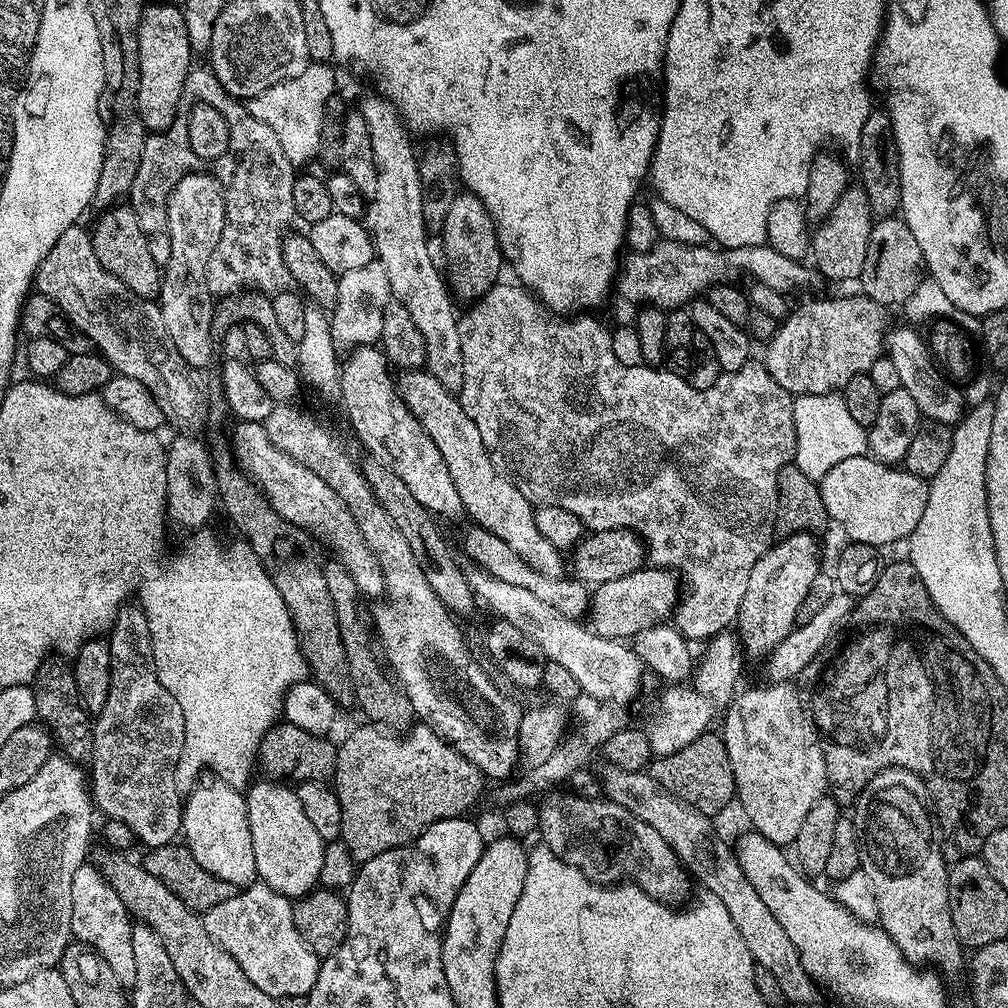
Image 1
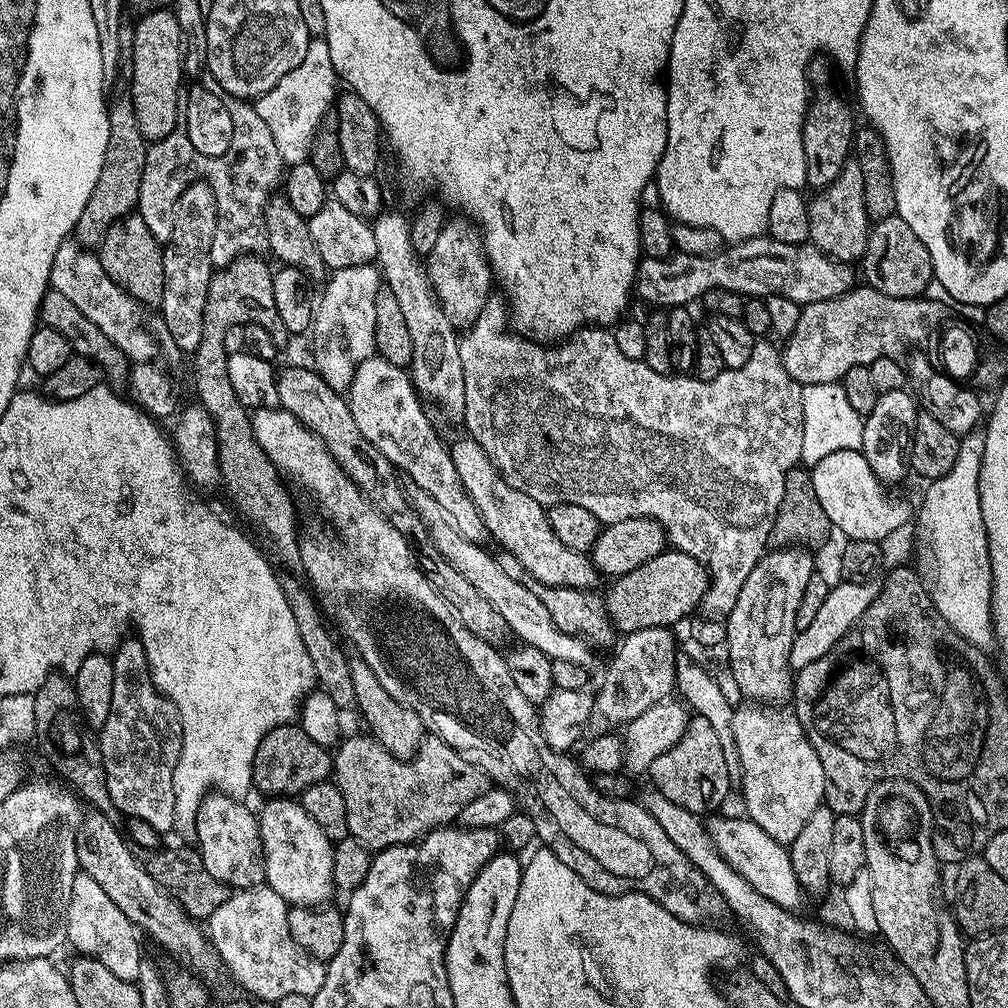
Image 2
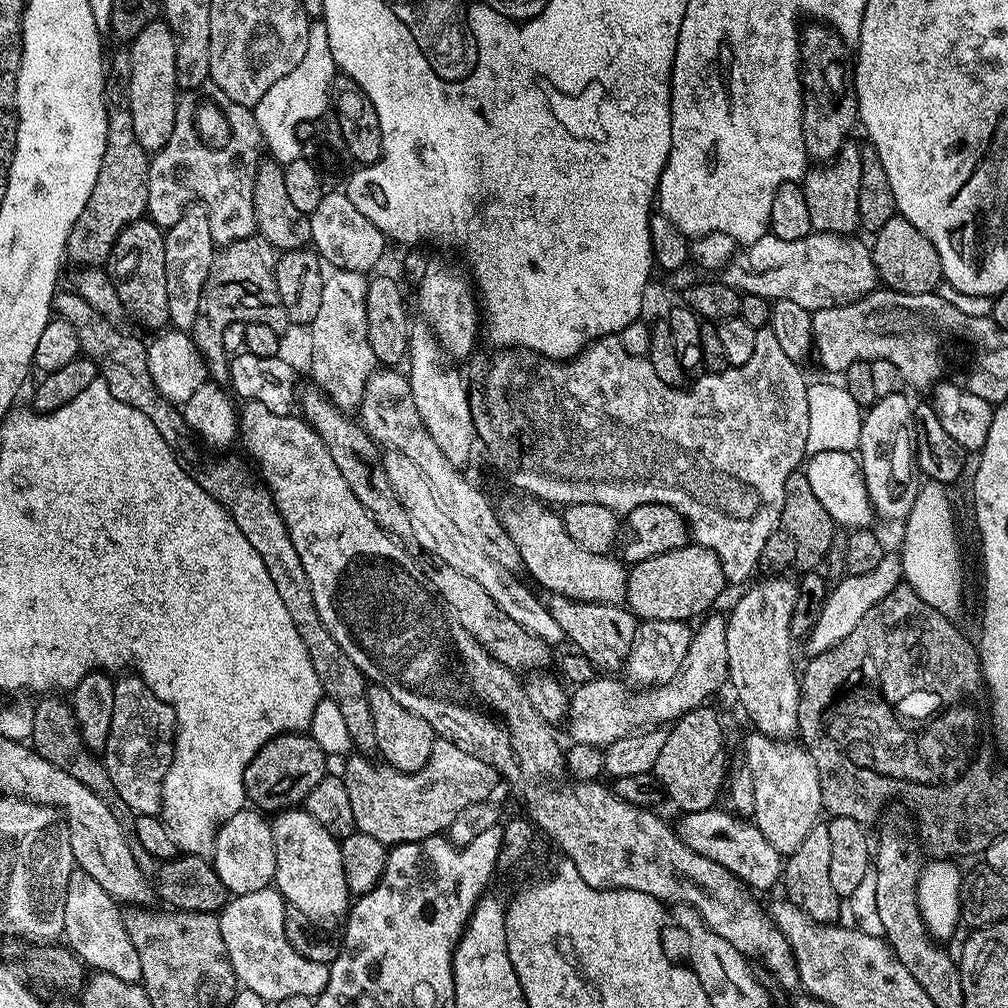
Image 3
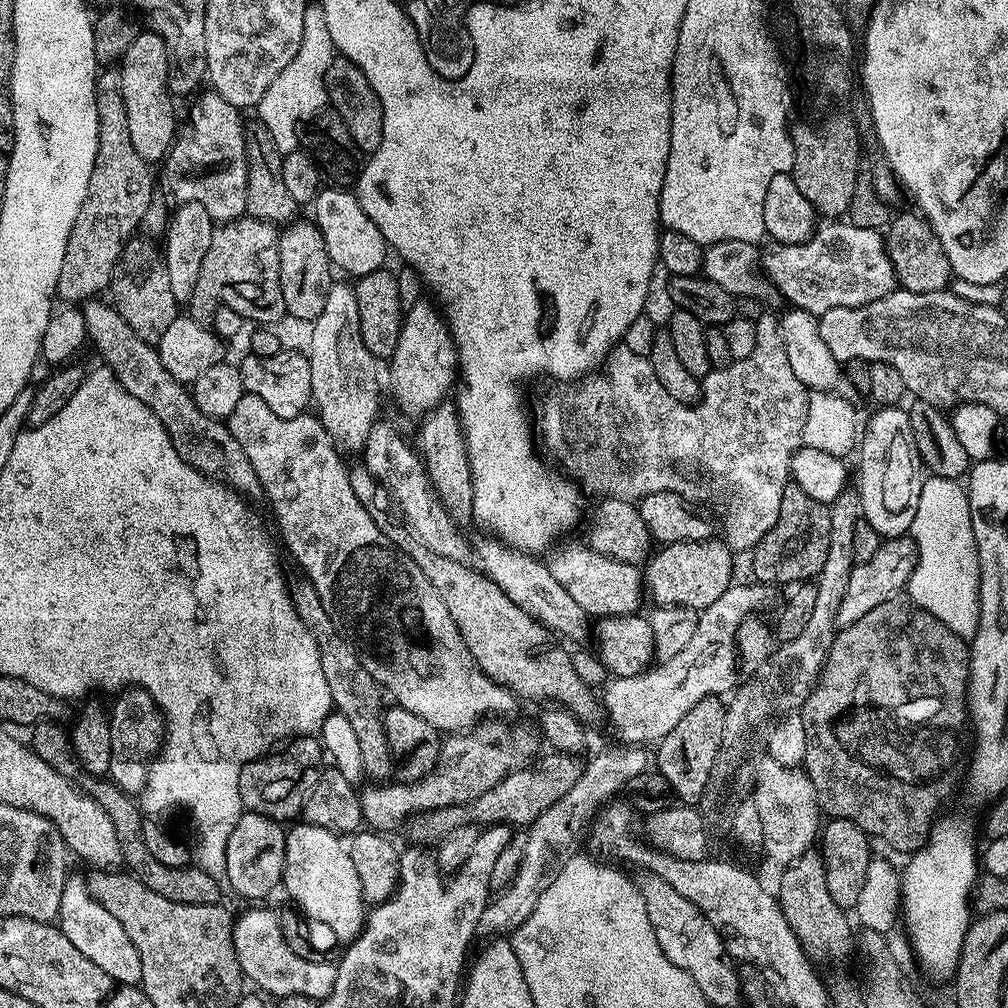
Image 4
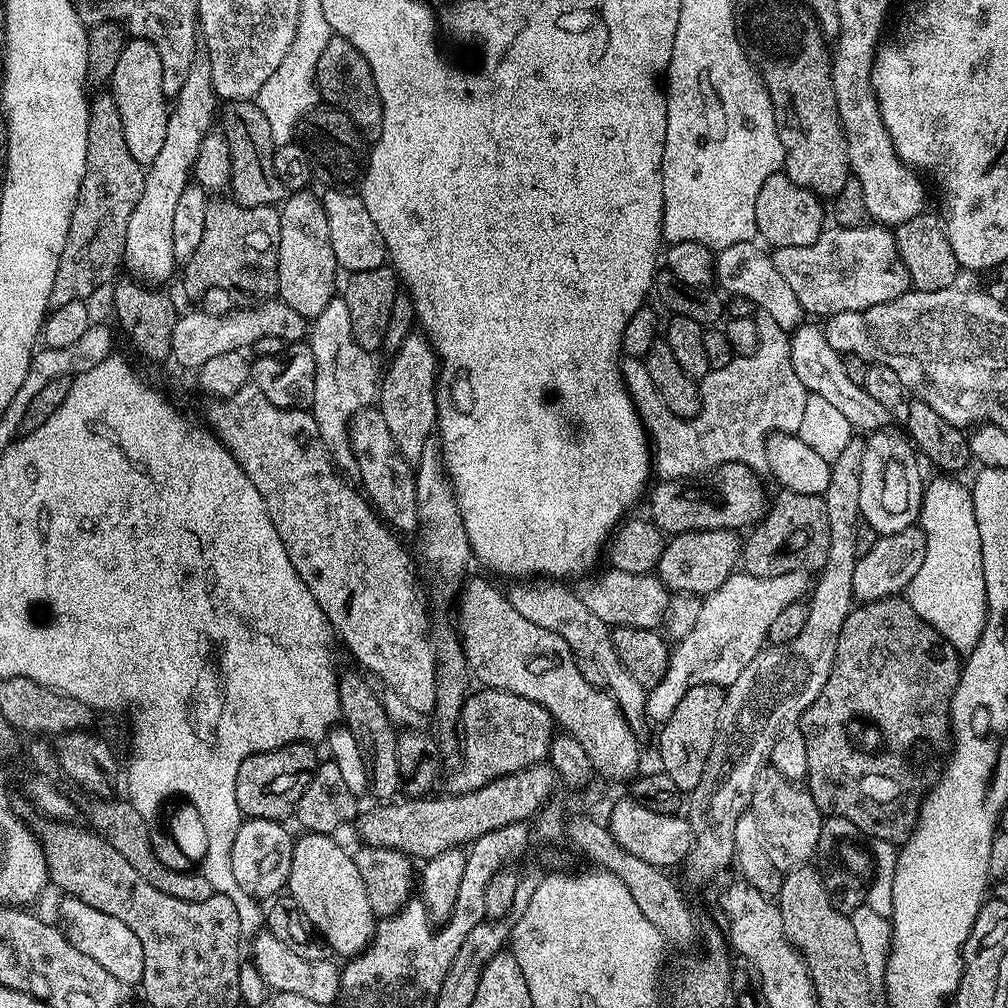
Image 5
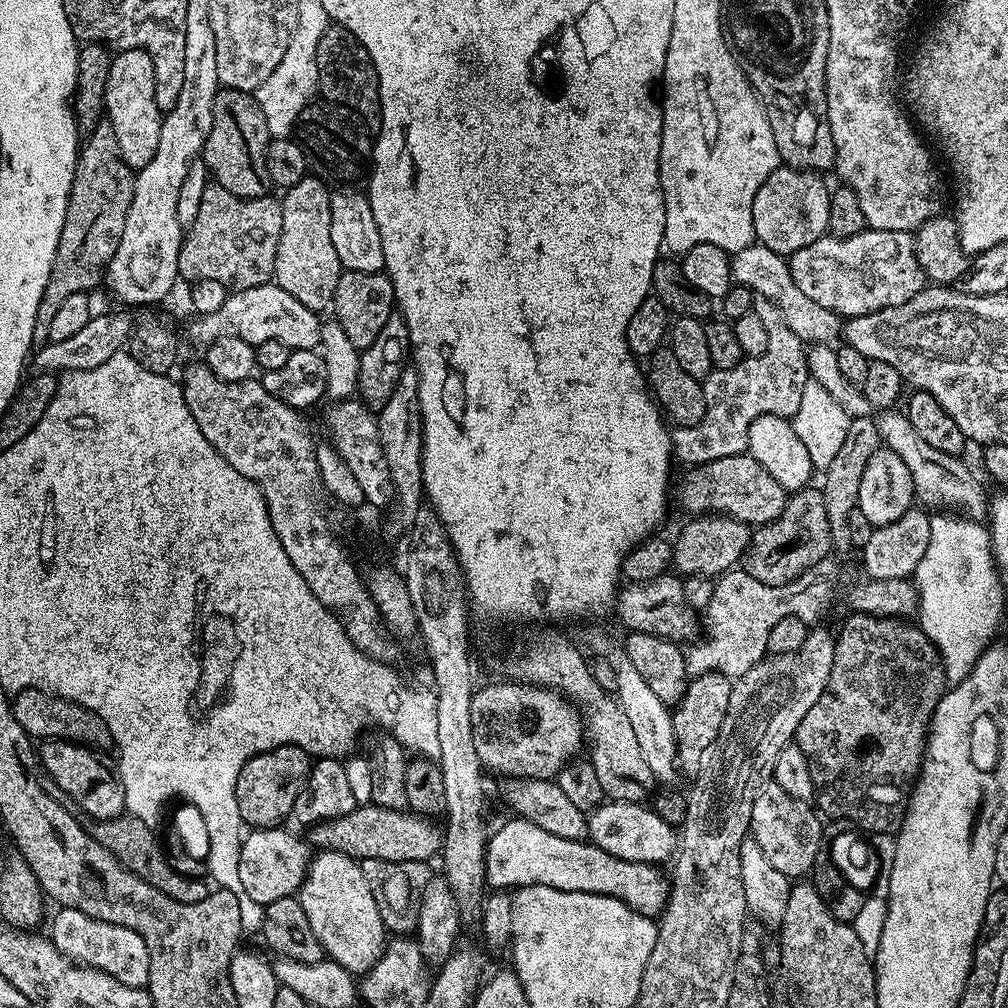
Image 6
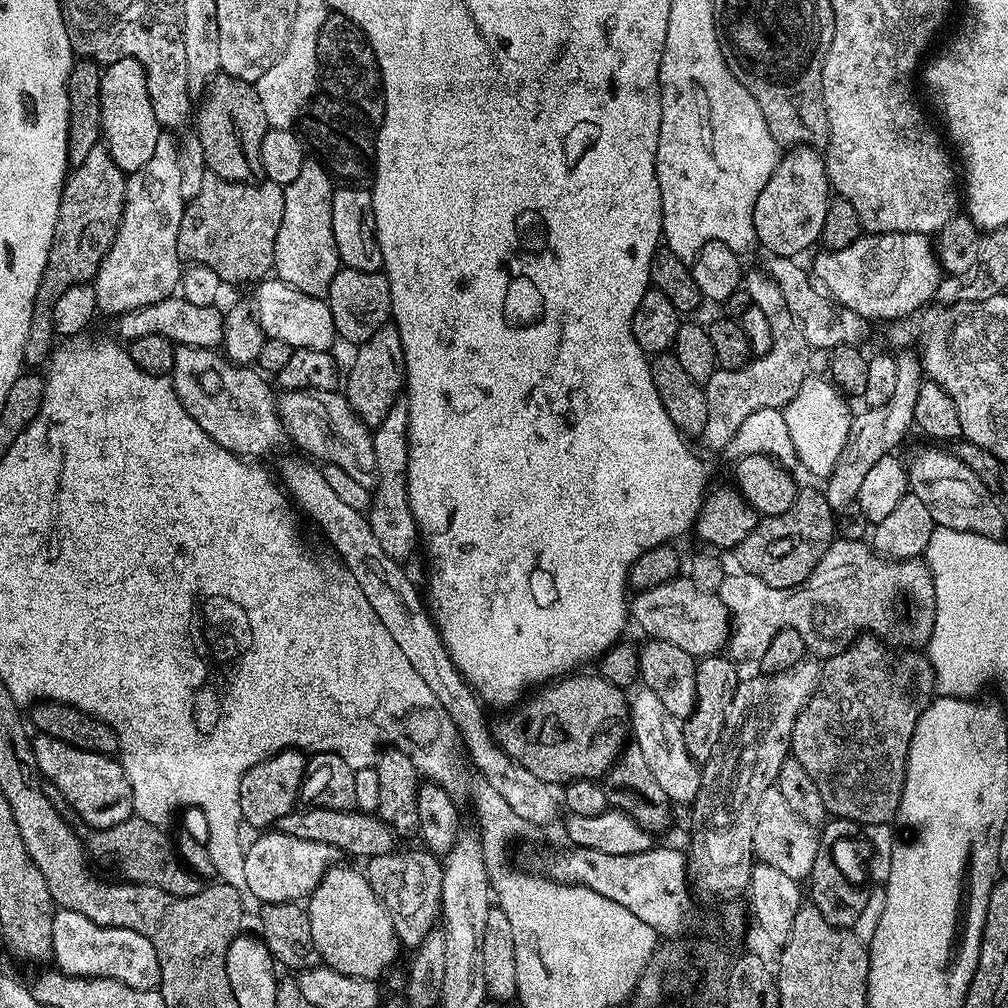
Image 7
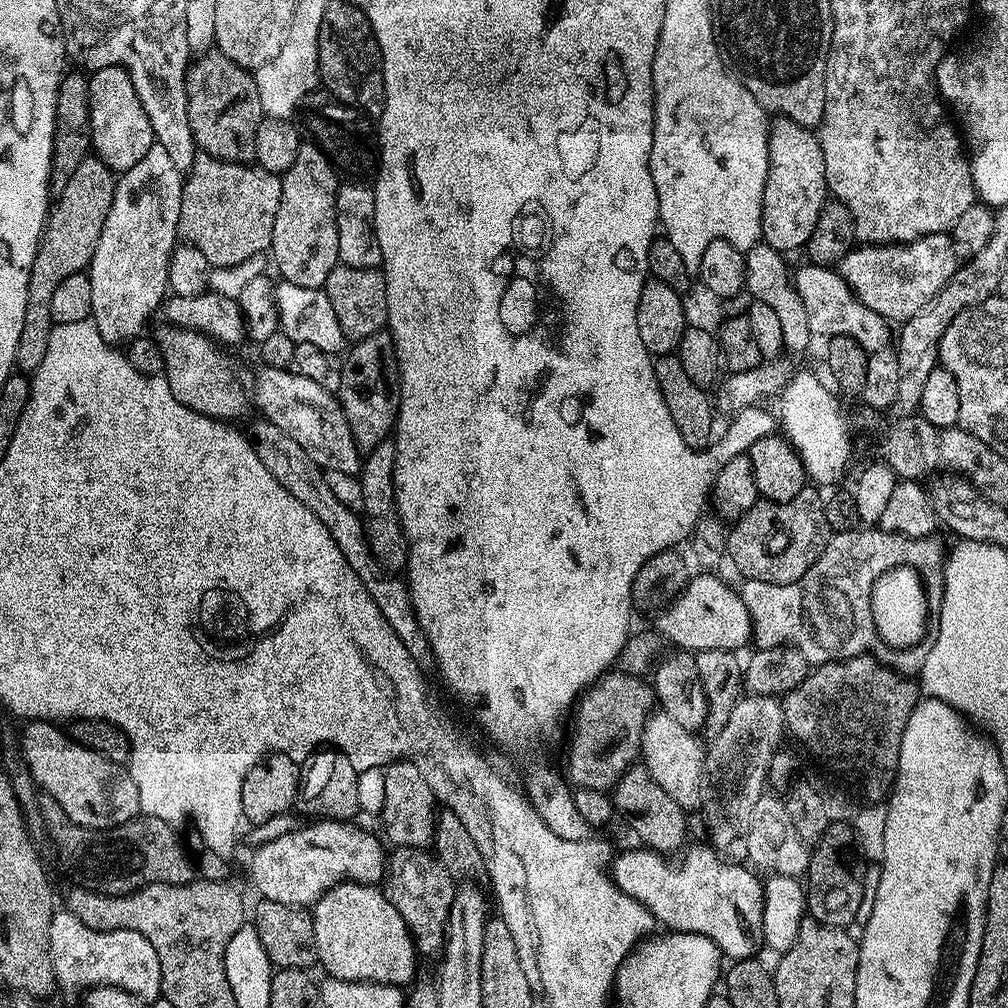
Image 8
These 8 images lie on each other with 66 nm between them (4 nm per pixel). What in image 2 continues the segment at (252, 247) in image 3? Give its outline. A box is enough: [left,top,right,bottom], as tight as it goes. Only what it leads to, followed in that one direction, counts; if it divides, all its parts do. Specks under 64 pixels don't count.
[192,254,301,566]

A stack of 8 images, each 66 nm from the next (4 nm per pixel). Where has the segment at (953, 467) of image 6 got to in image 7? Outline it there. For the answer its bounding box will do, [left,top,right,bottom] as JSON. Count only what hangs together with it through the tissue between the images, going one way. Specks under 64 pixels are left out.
[906,446,1006,539]

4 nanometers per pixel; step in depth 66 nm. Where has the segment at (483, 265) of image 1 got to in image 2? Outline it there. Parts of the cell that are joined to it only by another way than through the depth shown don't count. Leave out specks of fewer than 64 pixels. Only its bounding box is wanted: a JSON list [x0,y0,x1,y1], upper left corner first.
[424,214,494,330]

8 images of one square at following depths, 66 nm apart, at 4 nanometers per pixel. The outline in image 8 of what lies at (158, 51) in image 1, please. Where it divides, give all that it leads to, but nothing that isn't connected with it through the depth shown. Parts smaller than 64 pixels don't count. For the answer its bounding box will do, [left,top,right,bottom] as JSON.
[86,66,154,174]

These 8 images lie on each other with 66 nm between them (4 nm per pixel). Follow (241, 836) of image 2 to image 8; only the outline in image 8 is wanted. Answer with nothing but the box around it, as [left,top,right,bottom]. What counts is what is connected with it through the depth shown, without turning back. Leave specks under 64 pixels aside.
[252,820,386,906]

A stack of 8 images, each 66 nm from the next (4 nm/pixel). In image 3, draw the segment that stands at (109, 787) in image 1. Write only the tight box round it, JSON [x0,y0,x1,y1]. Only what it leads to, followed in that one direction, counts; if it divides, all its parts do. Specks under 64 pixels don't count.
[102,674,176,817]

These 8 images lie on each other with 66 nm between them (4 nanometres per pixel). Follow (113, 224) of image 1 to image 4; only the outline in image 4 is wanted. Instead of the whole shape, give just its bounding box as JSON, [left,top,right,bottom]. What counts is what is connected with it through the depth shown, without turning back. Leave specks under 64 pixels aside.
[110,240,178,345]

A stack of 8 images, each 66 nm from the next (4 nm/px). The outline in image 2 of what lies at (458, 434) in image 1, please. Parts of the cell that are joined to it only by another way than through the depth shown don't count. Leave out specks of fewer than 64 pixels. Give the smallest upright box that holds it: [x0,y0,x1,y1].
[450,434,598,589]

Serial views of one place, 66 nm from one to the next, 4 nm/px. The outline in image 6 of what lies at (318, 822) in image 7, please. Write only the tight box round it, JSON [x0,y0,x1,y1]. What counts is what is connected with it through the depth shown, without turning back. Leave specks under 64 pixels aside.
[306,804,442,866]

